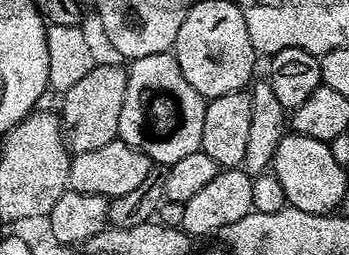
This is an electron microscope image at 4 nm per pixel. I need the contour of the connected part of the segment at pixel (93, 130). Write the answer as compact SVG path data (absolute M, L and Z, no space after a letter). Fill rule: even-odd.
M102 61L95 64L78 84L63 91L58 107L60 126L64 129L64 143L72 154L94 152L102 144L110 144L118 138L118 115L122 112L122 99L126 96L128 71L122 65Z

